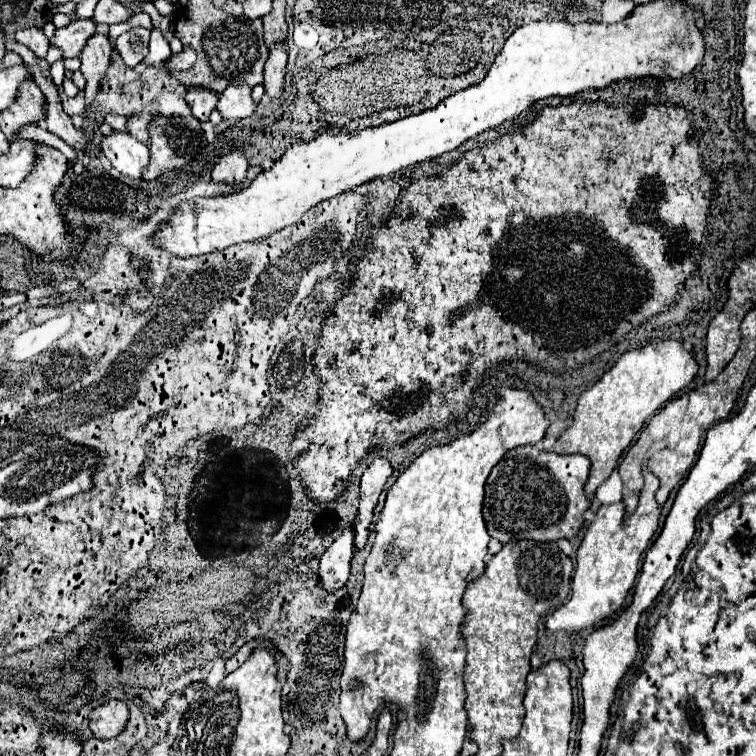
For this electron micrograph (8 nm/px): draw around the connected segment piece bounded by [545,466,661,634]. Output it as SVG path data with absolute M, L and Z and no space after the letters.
M643 466L643 478L645 484L643 490L639 492L639 504L633 514L625 514L623 502L603 504L597 510L577 550L577 568L571 582L571 598L551 616L547 616L545 626L549 634L559 630L579 632L583 628L591 628L593 624L615 614L629 596L629 590L633 588L639 572L641 554L645 552L653 534L657 532L659 514L661 514L661 506L655 500L659 478L653 476L645 466Z

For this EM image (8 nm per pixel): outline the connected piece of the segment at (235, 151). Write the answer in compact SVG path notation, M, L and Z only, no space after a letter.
M231 148L225 156L219 158L215 168L211 170L211 178L215 182L229 182L229 184L241 184L245 180L249 164L243 154L243 148Z

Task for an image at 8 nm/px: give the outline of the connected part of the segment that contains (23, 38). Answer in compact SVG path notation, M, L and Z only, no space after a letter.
M25 28L15 32L15 40L19 44L25 44L37 58L45 58L47 50L49 50L49 40L43 34L41 28Z

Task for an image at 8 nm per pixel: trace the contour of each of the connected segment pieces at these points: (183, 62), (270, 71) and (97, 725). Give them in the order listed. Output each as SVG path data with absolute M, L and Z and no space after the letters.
M183 48L183 52L179 52L169 62L165 62L163 68L167 68L167 70L187 70L187 68L191 68L193 62L195 62L193 50L191 48Z
M275 42L269 48L269 58L265 62L265 92L269 98L279 98L283 90L283 78L285 78L285 66L287 66L287 50L285 42Z
M109 700L101 706L97 706L89 714L89 728L95 738L111 738L123 730L127 716L129 716L129 712L127 712L125 702Z

